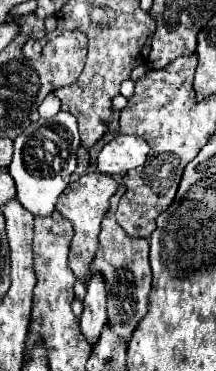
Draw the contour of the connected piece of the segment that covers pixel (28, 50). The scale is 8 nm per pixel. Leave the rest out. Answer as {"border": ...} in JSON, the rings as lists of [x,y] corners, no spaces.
{"border":[[[43,38],[43,40],[29,40],[29,42],[23,46],[23,54],[25,54],[29,60],[35,60],[35,58],[39,58],[39,54],[41,54],[41,50],[43,50],[45,44],[47,44],[47,38]]]}

